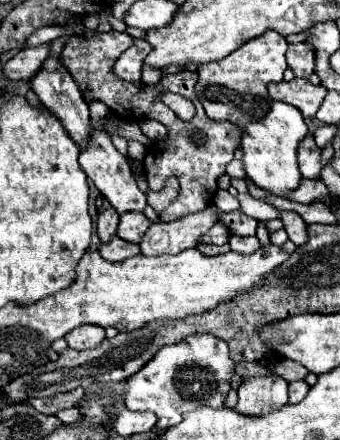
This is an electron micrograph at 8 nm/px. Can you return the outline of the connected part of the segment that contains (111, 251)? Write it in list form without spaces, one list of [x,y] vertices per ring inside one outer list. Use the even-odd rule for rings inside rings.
[[[112,236],[112,240],[108,244],[100,244],[98,246],[98,252],[102,254],[102,258],[106,258],[110,262],[120,262],[120,260],[126,260],[130,256],[140,254],[140,248],[138,248],[138,244],[124,242],[122,238]]]

